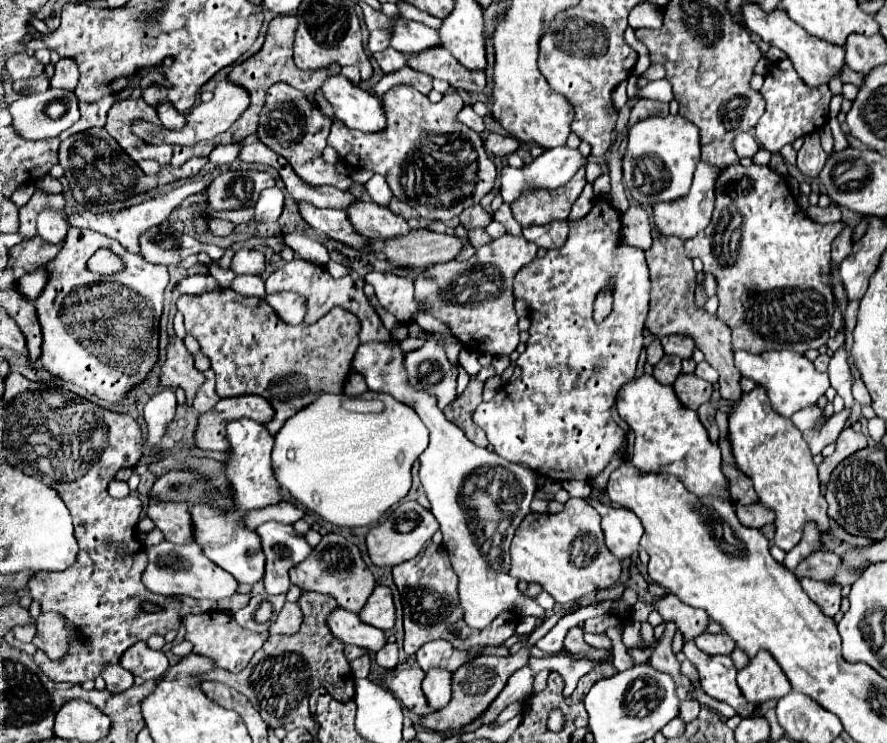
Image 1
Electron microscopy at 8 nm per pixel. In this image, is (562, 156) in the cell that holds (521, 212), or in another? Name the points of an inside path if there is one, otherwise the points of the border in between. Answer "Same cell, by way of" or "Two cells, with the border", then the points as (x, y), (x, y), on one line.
Two cells, with the border (510, 204), (519, 200), (519, 197), (522, 197), (522, 194), (526, 191), (558, 189), (566, 185), (579, 169), (586, 168)

